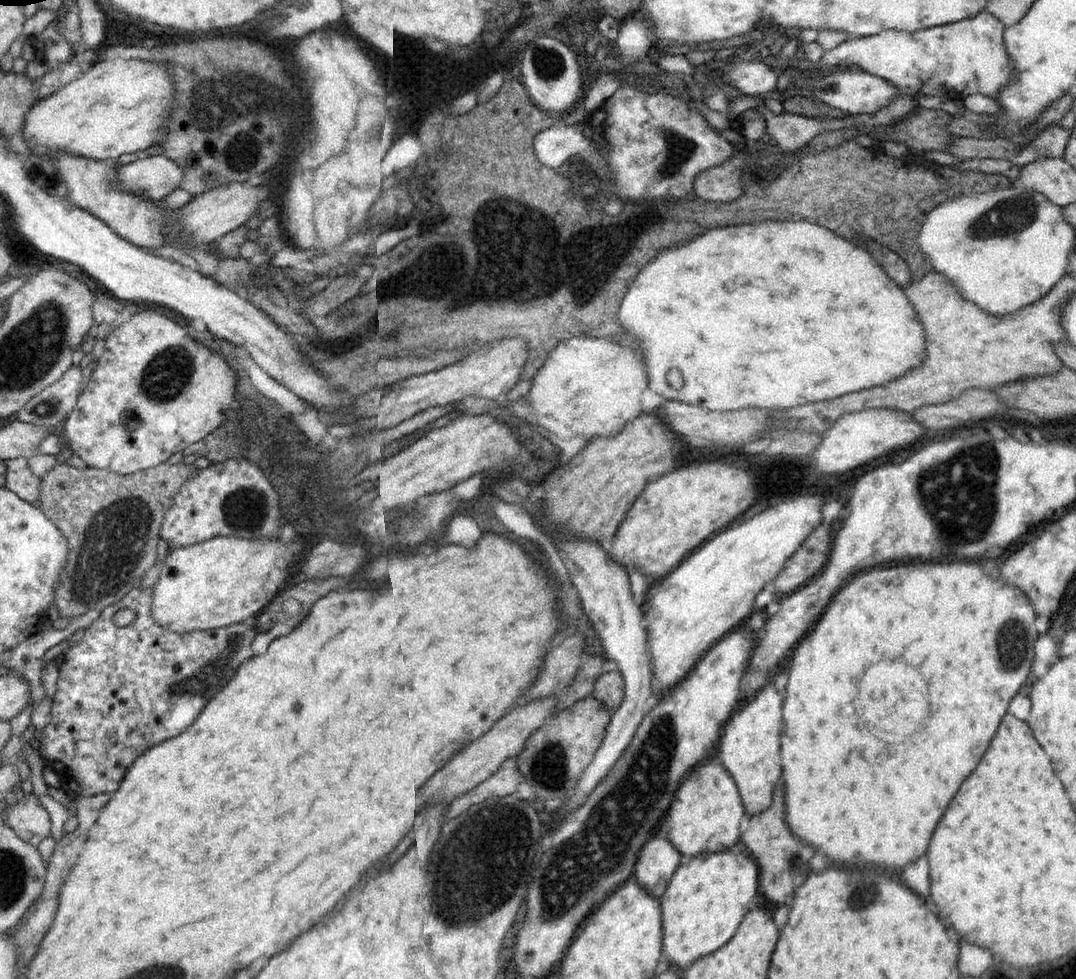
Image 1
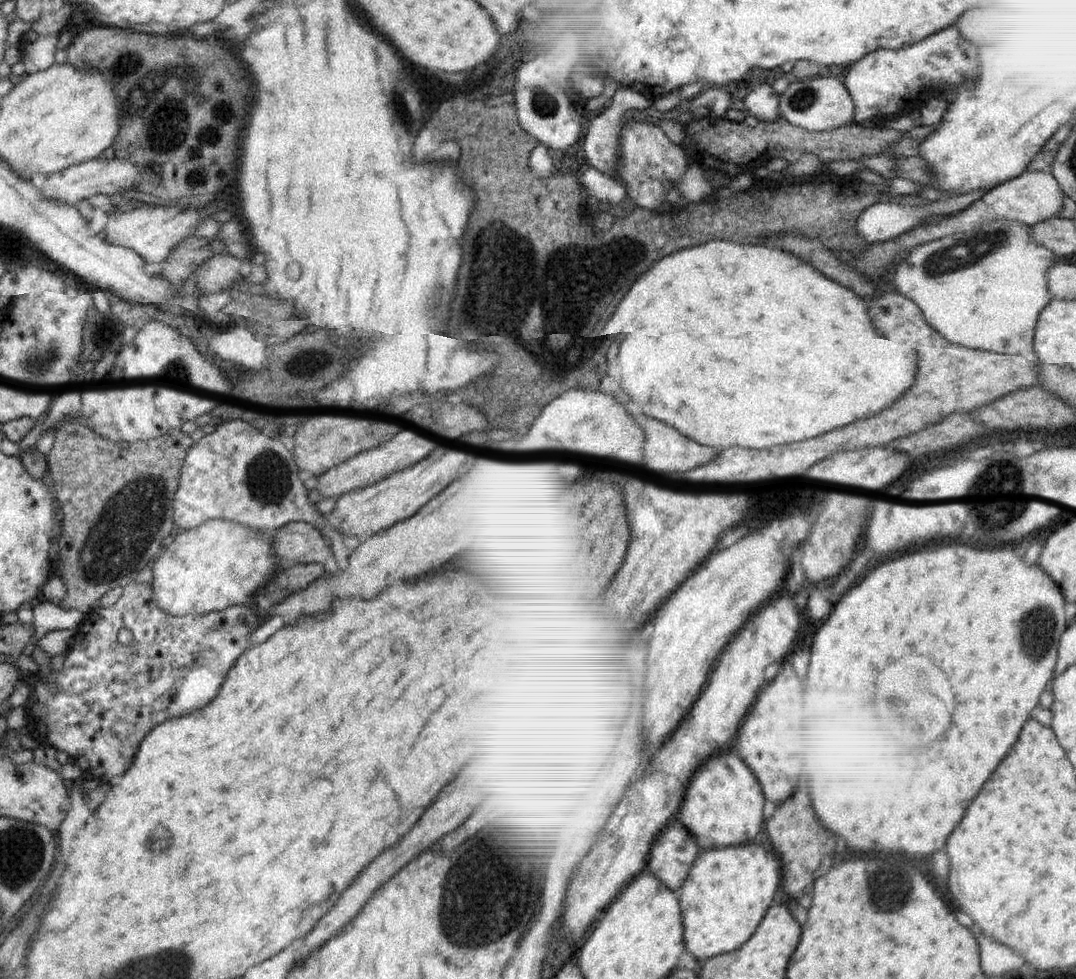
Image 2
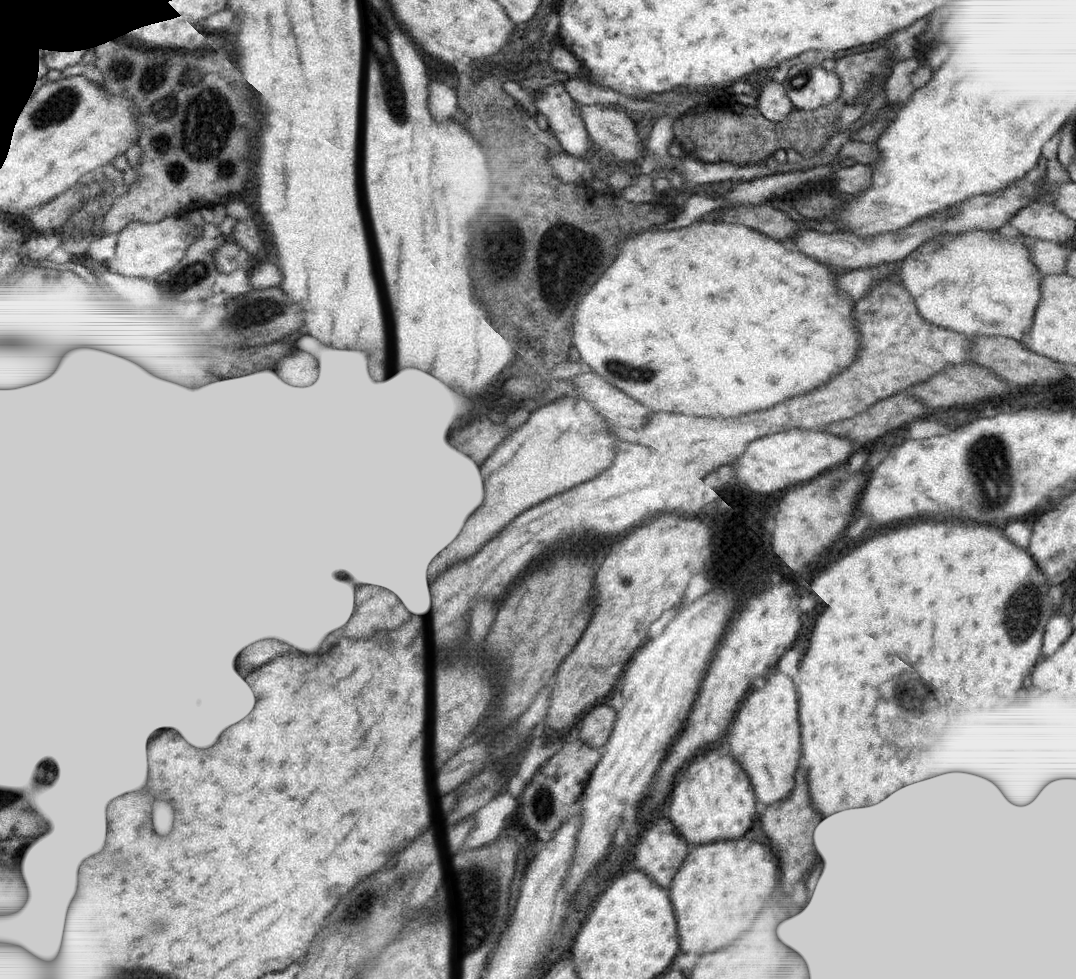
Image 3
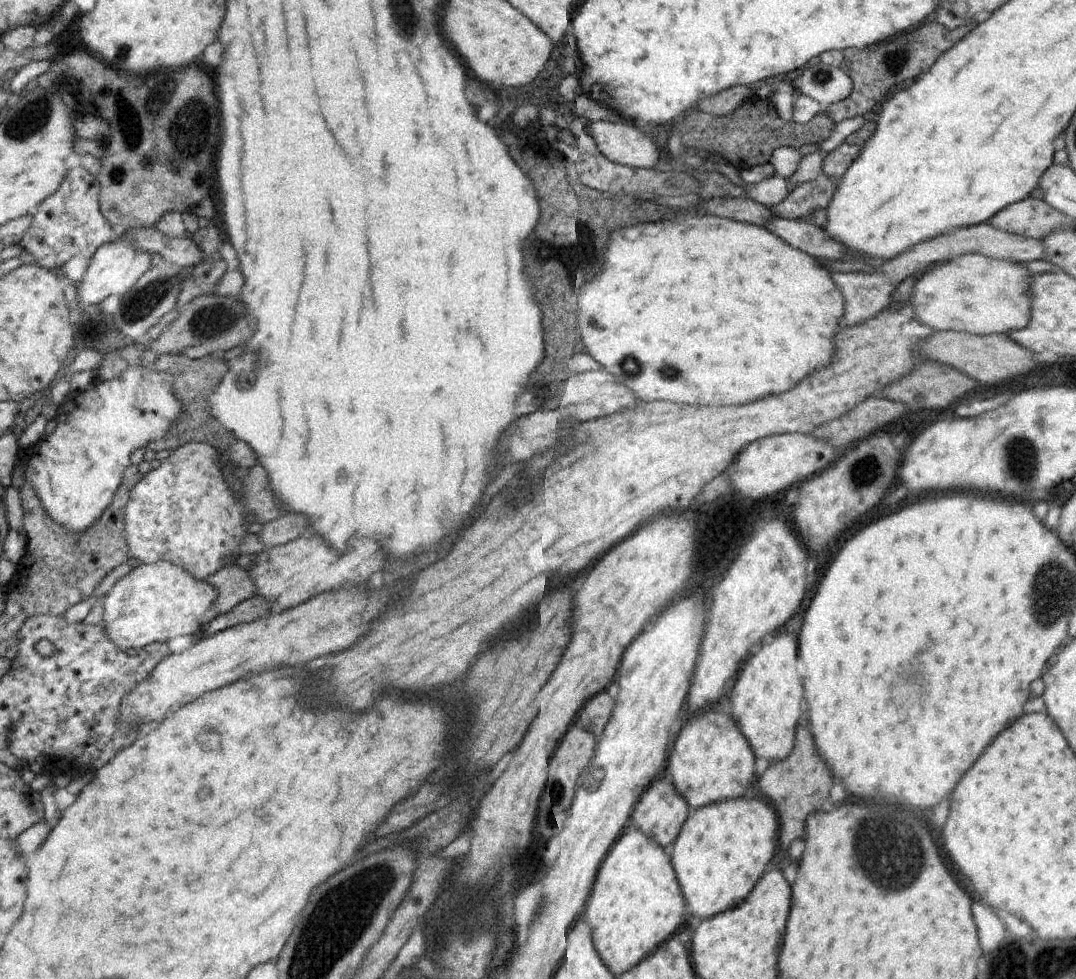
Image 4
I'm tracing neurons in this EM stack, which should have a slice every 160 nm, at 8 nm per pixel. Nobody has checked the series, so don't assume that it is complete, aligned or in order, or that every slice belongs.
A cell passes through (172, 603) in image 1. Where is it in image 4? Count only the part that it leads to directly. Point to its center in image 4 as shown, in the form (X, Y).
(153, 603)

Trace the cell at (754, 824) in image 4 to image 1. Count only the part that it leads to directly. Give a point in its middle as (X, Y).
(704, 905)

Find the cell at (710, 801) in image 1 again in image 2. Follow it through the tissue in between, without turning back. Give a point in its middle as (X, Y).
(724, 807)

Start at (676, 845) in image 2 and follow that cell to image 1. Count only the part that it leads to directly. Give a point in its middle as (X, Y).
(659, 860)

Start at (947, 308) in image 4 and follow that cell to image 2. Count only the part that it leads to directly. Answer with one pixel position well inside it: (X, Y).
(983, 289)

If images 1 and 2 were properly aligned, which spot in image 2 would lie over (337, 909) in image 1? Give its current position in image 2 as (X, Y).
(351, 891)

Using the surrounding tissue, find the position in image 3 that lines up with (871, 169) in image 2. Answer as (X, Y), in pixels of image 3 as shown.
(873, 154)

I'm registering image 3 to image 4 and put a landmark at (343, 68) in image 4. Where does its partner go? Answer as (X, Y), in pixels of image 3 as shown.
(349, 47)

